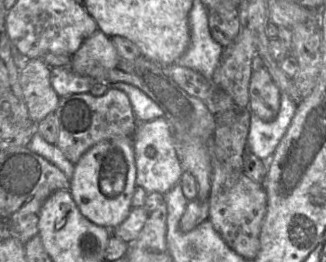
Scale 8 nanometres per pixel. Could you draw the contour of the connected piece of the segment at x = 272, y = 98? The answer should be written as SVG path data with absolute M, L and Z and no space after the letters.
M261 67L252 72L249 82L249 109L263 121L272 121L280 108L281 91L269 72Z

